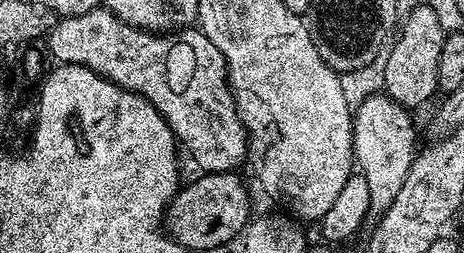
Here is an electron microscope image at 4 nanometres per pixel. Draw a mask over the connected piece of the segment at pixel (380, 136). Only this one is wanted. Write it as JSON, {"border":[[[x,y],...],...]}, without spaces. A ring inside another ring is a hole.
{"border":[[[379,91],[364,99],[353,114],[354,158],[360,173],[368,181],[371,218],[382,217],[388,207],[396,203],[396,195],[400,195],[400,187],[404,187],[404,179],[414,162],[418,133],[410,113],[401,101]]]}

